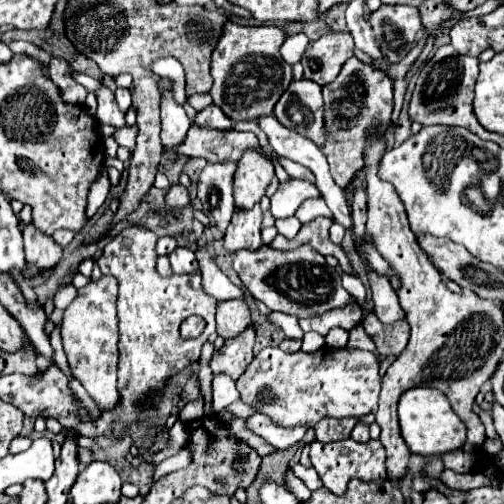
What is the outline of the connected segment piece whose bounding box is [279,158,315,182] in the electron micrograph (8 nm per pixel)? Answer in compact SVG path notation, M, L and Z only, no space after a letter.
M279 158L279 164L285 168L285 172L293 178L299 178L299 180L309 180L309 182L315 182L315 176L311 174L311 170L307 170L305 166L299 166L291 160L285 160L285 158Z

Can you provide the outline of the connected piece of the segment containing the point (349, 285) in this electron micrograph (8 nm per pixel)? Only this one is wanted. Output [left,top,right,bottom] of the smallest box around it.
[343,274,365,308]

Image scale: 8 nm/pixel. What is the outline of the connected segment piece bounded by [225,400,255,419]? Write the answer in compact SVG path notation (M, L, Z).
M241 400L232 403L225 409L231 411L235 417L242 419L247 419L249 416L255 414L255 408L253 408L253 406L249 406L249 404L245 404Z

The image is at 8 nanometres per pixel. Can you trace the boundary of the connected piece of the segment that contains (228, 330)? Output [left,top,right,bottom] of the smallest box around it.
[217,300,251,338]

